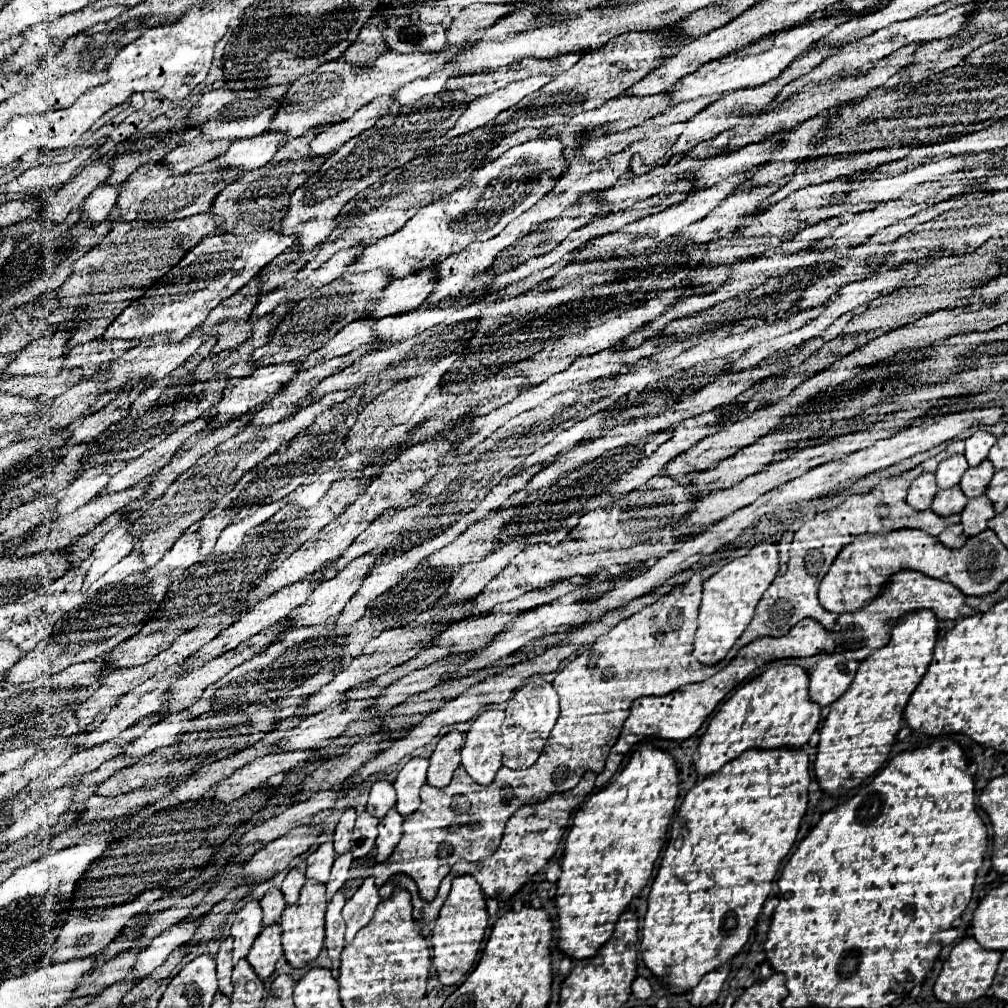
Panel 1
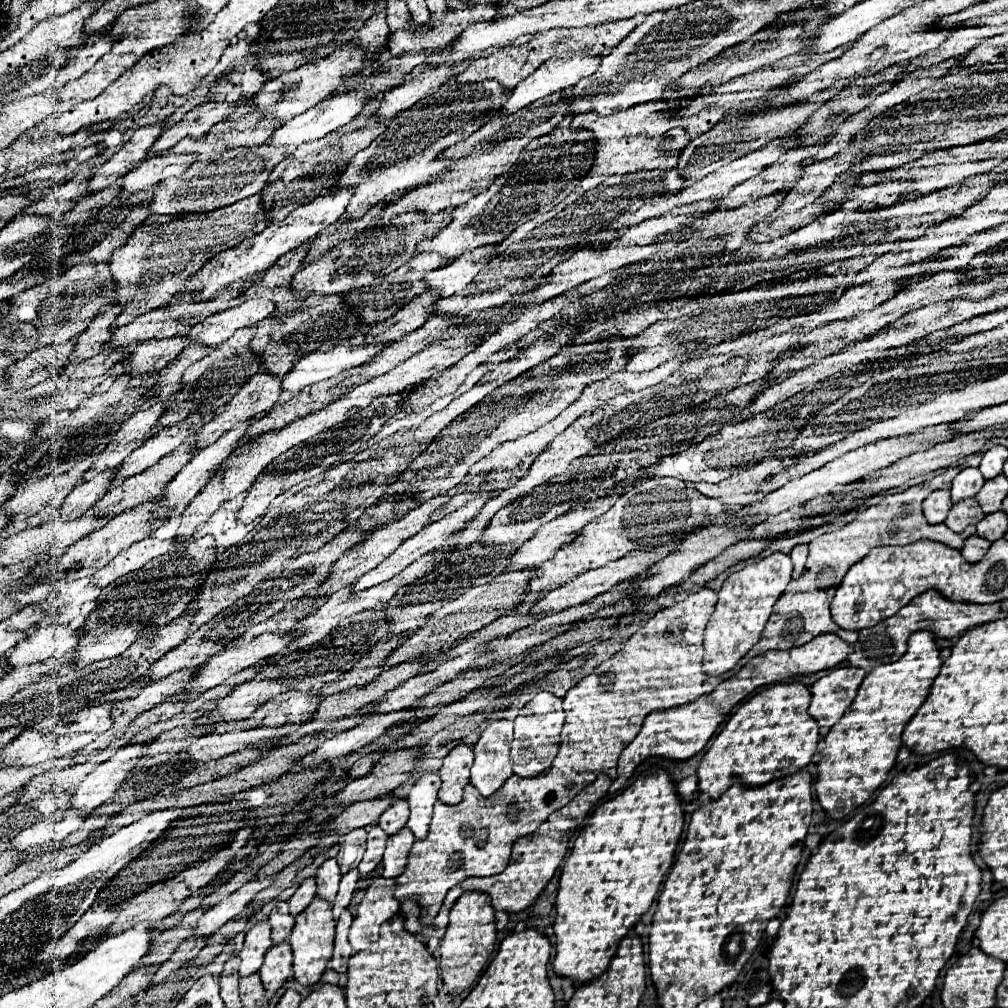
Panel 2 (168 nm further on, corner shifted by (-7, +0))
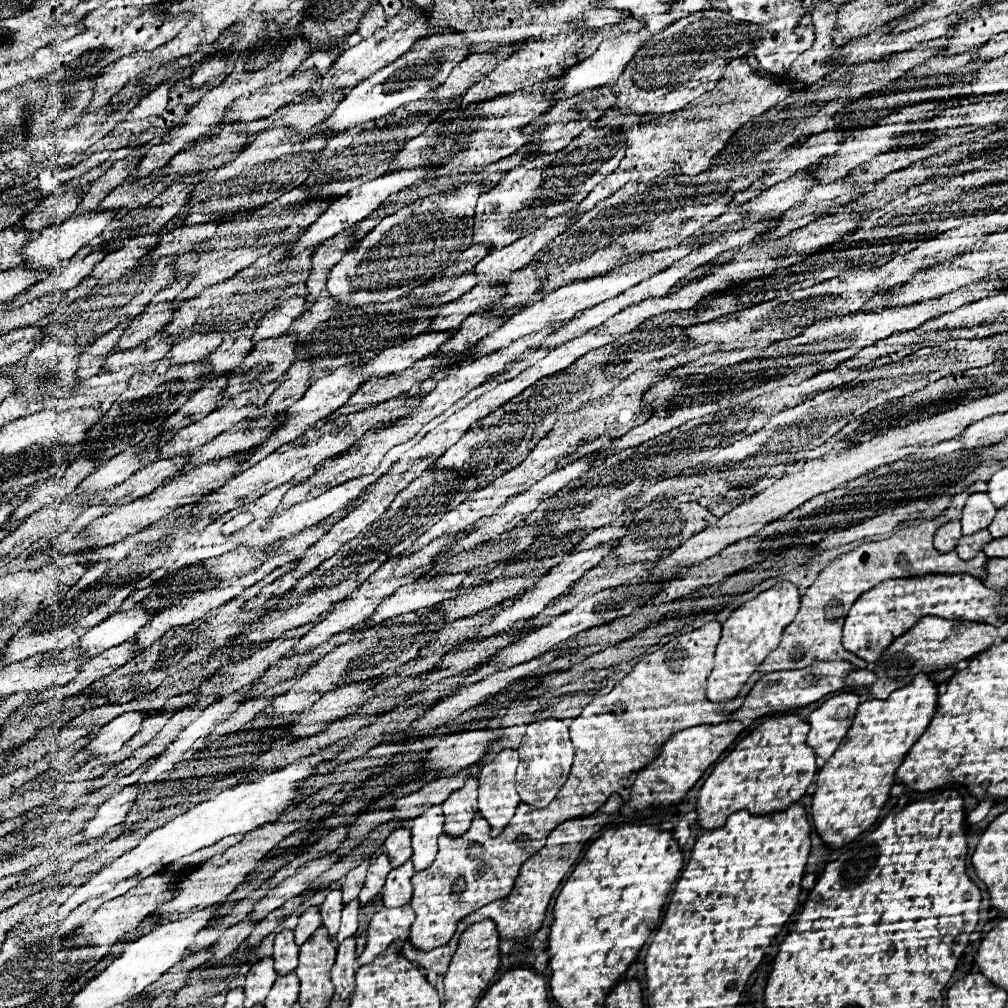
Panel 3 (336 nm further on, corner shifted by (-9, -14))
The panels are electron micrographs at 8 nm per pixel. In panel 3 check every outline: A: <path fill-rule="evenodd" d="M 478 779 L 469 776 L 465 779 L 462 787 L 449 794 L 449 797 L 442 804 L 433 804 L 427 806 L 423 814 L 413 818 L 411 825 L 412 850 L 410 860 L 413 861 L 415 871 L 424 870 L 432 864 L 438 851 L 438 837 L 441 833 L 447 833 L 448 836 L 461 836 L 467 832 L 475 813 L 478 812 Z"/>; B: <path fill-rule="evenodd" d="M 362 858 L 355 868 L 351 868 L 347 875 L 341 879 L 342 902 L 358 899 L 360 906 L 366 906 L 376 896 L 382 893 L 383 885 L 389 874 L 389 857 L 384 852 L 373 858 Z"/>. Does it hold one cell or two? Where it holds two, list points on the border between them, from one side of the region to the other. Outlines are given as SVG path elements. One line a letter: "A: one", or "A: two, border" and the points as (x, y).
A: two, border (440, 804), (443, 818), (444, 832)
B: two, border (370, 862), (361, 884), (358, 898)

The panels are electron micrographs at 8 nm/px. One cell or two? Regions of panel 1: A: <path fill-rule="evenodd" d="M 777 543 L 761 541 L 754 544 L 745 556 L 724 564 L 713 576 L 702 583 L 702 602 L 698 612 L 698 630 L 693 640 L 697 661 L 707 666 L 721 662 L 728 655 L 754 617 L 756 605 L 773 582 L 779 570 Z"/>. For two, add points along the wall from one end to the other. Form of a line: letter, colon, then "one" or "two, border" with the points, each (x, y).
A: one

